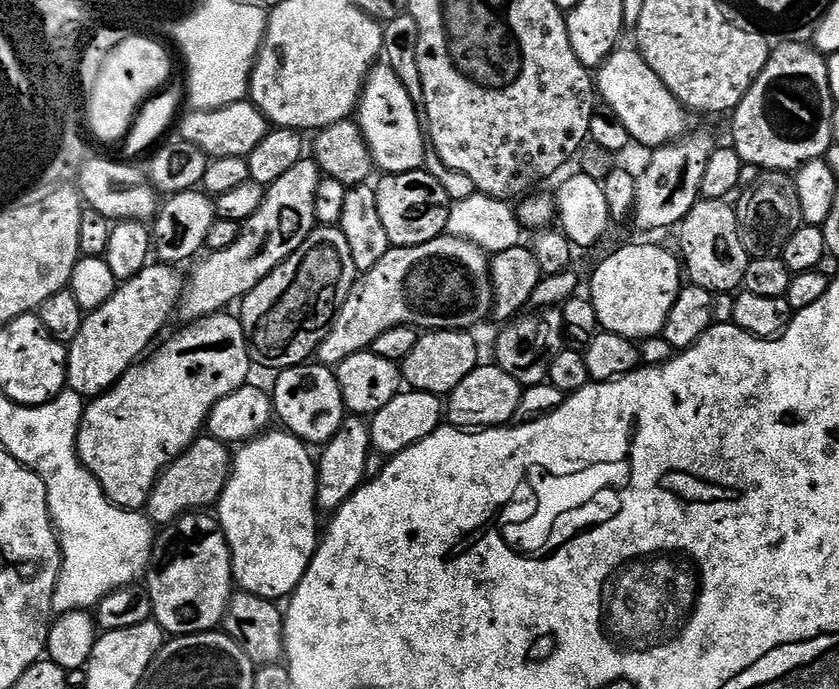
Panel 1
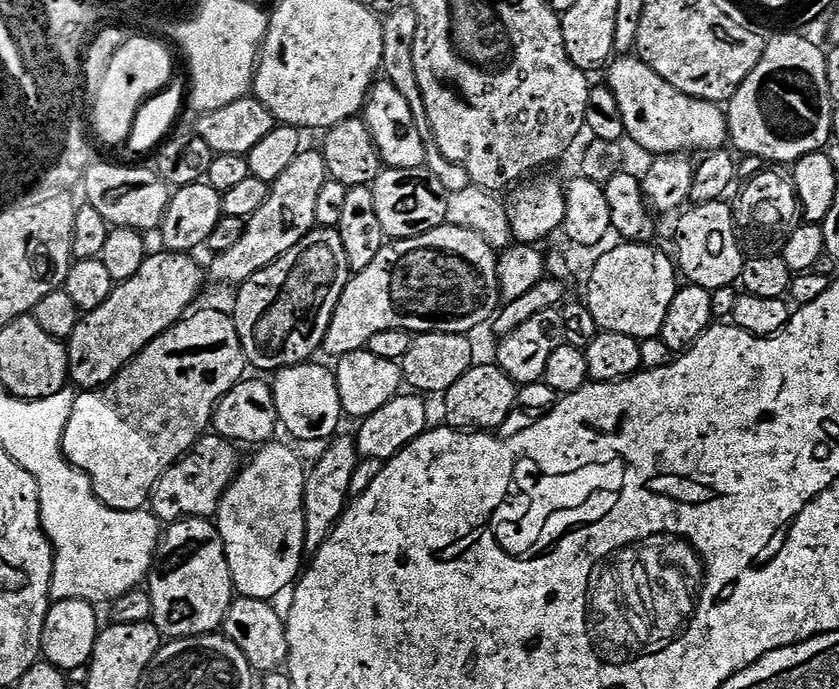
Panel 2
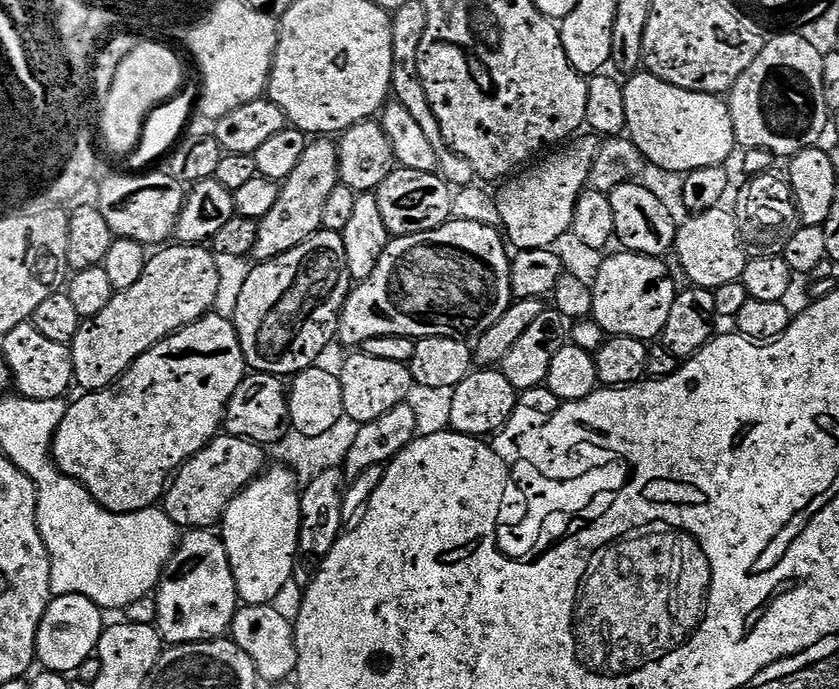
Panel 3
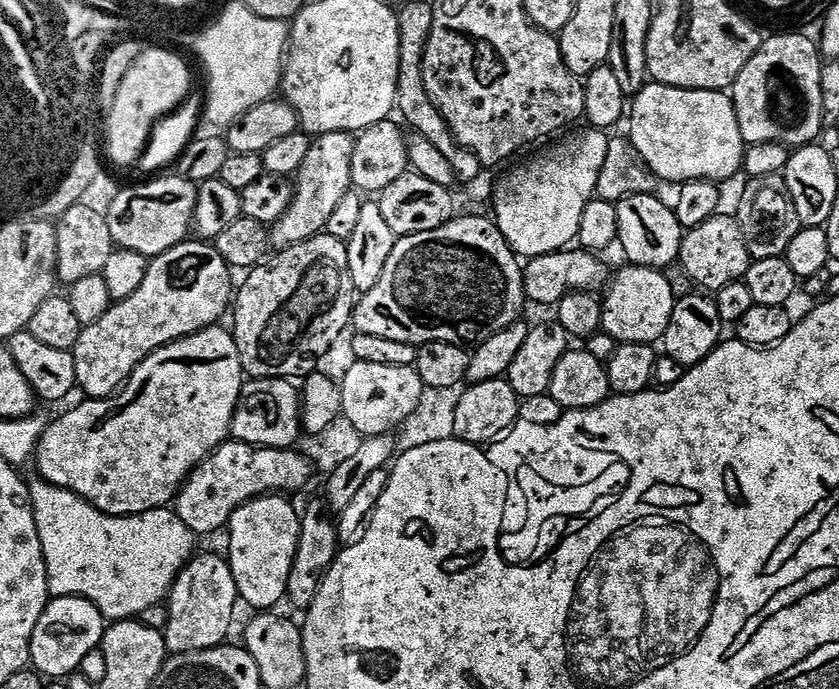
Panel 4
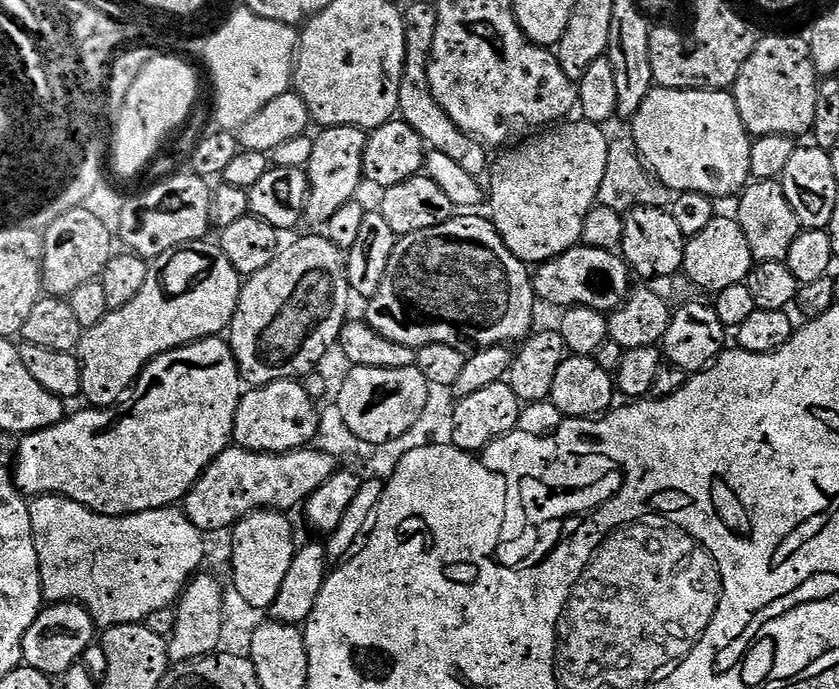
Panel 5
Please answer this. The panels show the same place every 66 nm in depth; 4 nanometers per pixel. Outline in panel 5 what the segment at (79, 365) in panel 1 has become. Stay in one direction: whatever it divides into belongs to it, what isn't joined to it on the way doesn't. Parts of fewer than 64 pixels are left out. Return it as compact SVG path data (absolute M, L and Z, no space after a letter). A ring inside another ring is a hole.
M207 239L198 241L188 241L182 245L176 245L170 250L166 250L160 257L153 259L148 266L146 274L146 283L142 285L142 290L138 290L138 298L134 298L134 302L126 302L126 306L121 308L113 308L107 316L102 318L102 322L98 322L94 327L87 329L84 337L80 339L78 355L80 358L80 369L82 370L82 386L80 391L83 399L88 399L87 403L93 408L110 408L120 403L124 399L126 393L131 389L132 385L142 374L144 367L152 361L156 356L161 356L164 352L169 352L175 348L181 348L187 344L194 343L195 340L205 340L207 336L220 336L227 329L234 318L234 310L238 306L238 298L240 297L240 289L242 287L242 277L239 272L234 270L234 266L230 266L230 258L226 258L224 251L220 249L219 243L212 242L208 244Z

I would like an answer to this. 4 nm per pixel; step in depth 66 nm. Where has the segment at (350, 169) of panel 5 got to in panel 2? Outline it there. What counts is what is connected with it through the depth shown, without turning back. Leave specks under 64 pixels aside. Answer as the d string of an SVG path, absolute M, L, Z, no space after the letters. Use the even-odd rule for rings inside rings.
M300 151L281 176L270 184L266 202L262 202L255 214L248 217L242 238L238 238L233 248L219 253L213 259L216 260L212 264L213 278L239 286L258 274L258 270L270 266L275 260L282 258L282 254L298 246L298 242L302 242L317 227L315 211L318 196L329 179L323 151Z

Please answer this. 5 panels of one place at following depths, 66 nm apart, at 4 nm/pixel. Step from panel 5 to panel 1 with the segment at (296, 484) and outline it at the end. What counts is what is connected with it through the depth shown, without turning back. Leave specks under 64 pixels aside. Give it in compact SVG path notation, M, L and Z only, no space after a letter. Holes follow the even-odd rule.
M201 434L192 445L177 456L156 477L156 485L148 496L146 515L153 525L168 526L175 516L188 512L191 508L204 508L207 504L215 505L220 499L220 491L226 479L226 445L213 436ZM164 524L164 525L160 525Z

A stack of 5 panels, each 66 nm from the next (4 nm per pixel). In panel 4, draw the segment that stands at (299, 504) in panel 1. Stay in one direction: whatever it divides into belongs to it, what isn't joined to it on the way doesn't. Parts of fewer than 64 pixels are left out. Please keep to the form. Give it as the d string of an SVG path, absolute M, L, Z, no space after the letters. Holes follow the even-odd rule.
M284 494L260 496L246 502L228 520L226 559L234 574L236 595L257 610L272 610L288 595L290 566L298 550L301 513Z

